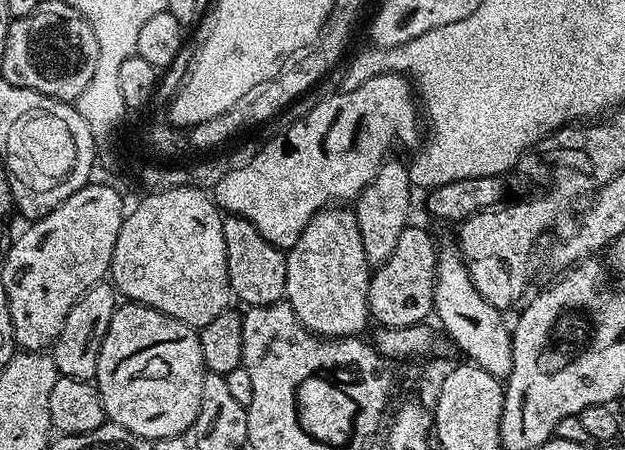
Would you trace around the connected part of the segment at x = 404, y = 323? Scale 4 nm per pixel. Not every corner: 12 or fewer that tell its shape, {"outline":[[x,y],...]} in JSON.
{"outline":[[417,223],[370,274],[387,329],[434,313],[439,246]]}

